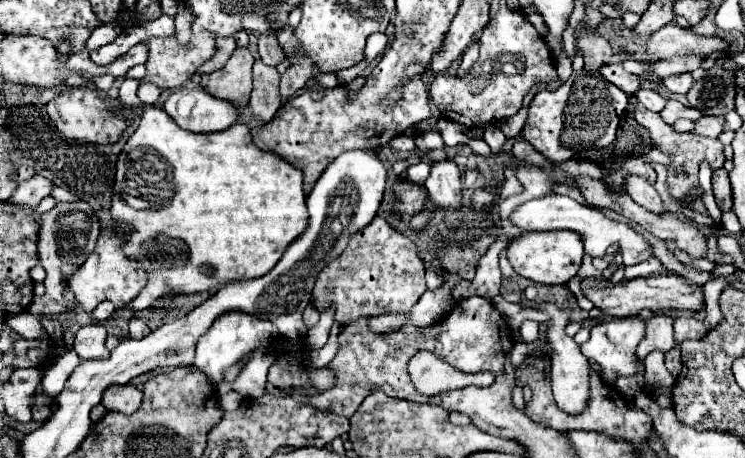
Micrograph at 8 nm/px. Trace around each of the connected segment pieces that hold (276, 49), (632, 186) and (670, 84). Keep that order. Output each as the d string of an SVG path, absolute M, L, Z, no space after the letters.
M274 33L260 35L260 39L258 39L258 53L260 53L260 59L266 65L272 65L272 67L276 67L278 63L282 63L286 59L286 55L284 55L282 47L278 45Z
M626 177L624 179L624 187L626 187L626 193L642 207L646 209L652 209L652 213L664 213L666 207L658 195L658 191L644 179L644 177Z
M680 73L680 75L664 79L664 87L670 93L688 93L692 89L692 85L694 85L694 79L690 73Z

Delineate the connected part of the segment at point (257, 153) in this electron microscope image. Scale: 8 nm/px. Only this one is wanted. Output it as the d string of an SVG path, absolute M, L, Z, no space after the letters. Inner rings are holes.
M148 107L142 115L142 121L136 129L136 133L128 139L128 143L124 145L120 157L118 157L118 167L116 167L116 183L114 183L114 201L112 201L112 219L114 223L122 223L126 221L128 225L132 225L132 233L124 235L122 239L124 243L124 251L134 257L142 267L148 269L148 285L142 289L142 293L132 299L126 309L130 311L140 311L146 309L152 301L160 299L164 295L164 285L168 285L170 289L190 295L190 293L198 293L198 291L208 291L216 285L226 285L230 281L248 281L248 279L258 279L262 275L266 275L276 261L280 261L280 257L284 255L286 247L296 241L300 237L300 233L306 231L308 227L308 209L306 209L306 195L302 191L302 179L304 173L294 167L292 163L288 165L286 159L282 159L276 153L266 153L260 147L254 145L250 129L242 123L234 123L230 129L222 131L222 133L190 133L178 125L174 125L174 121L170 121L168 113L164 109L156 109L156 107Z

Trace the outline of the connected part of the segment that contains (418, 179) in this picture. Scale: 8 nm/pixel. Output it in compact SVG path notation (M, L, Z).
M418 163L418 165L412 165L412 167L408 169L408 179L414 181L414 183L424 183L426 177L428 177L428 173L430 173L430 165Z

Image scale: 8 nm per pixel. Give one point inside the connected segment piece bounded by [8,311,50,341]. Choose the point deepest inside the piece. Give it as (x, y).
(29, 325)

